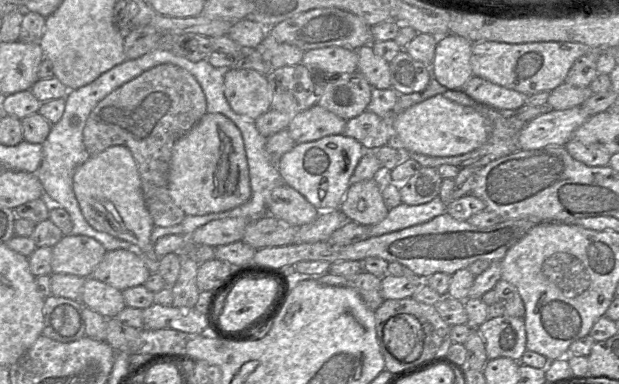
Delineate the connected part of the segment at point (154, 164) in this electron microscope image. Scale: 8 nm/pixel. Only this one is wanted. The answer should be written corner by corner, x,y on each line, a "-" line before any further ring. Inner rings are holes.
164,64
150,69
111,92
94,108
85,127
88,155
98,155
108,147
124,146
139,171
141,190
154,228
180,225
184,215
169,194
169,169
175,144
207,116
207,100
188,72

